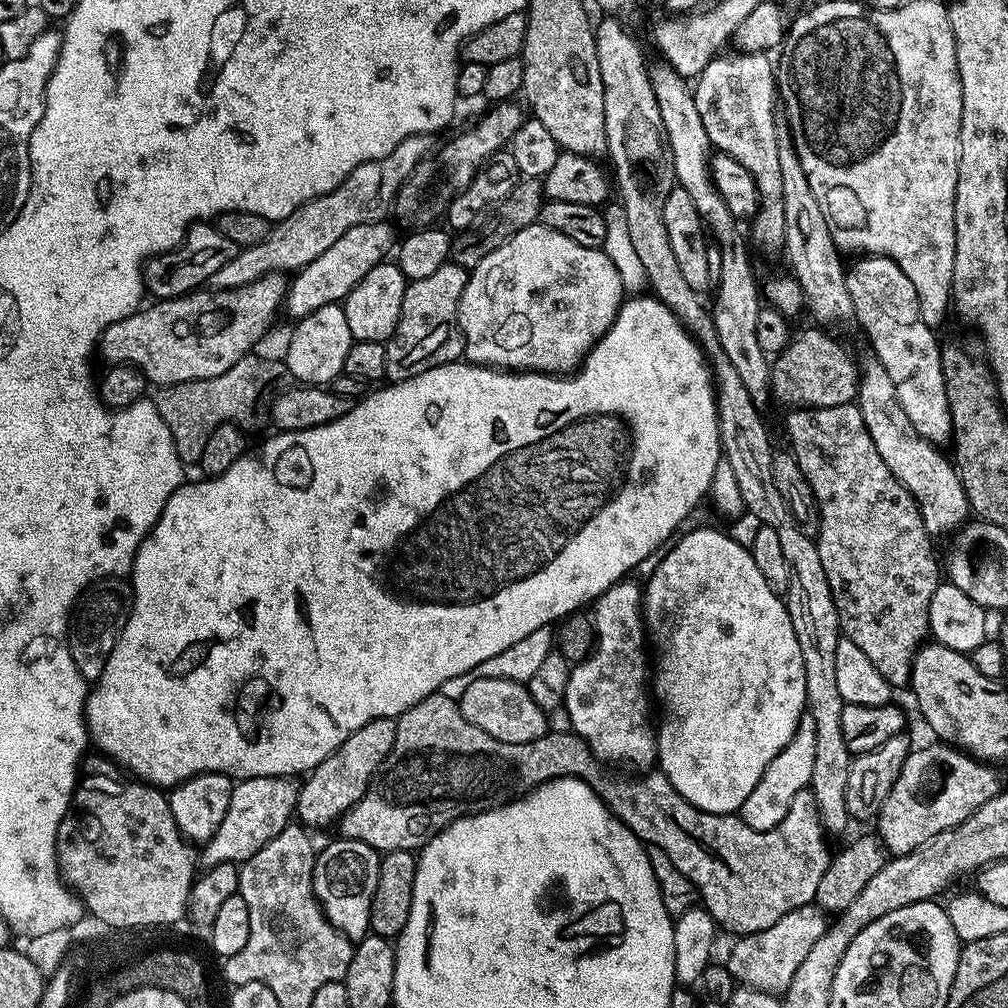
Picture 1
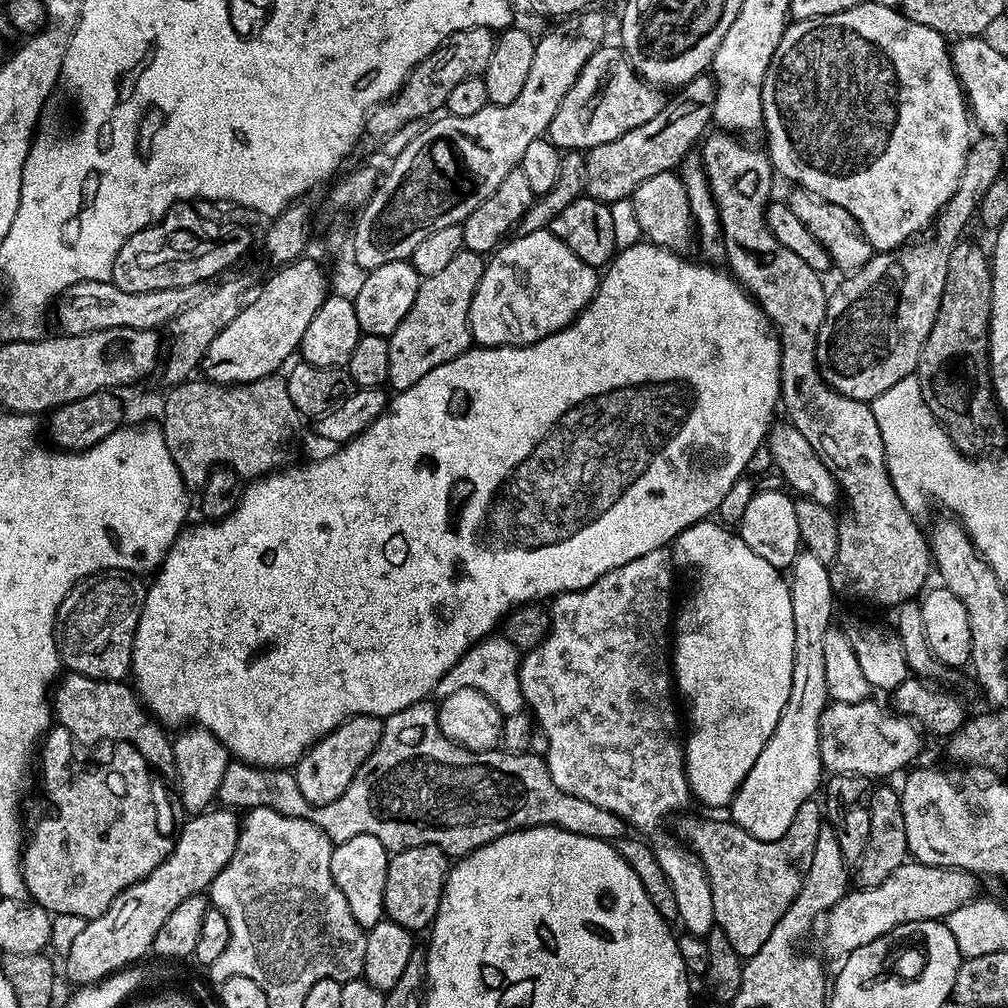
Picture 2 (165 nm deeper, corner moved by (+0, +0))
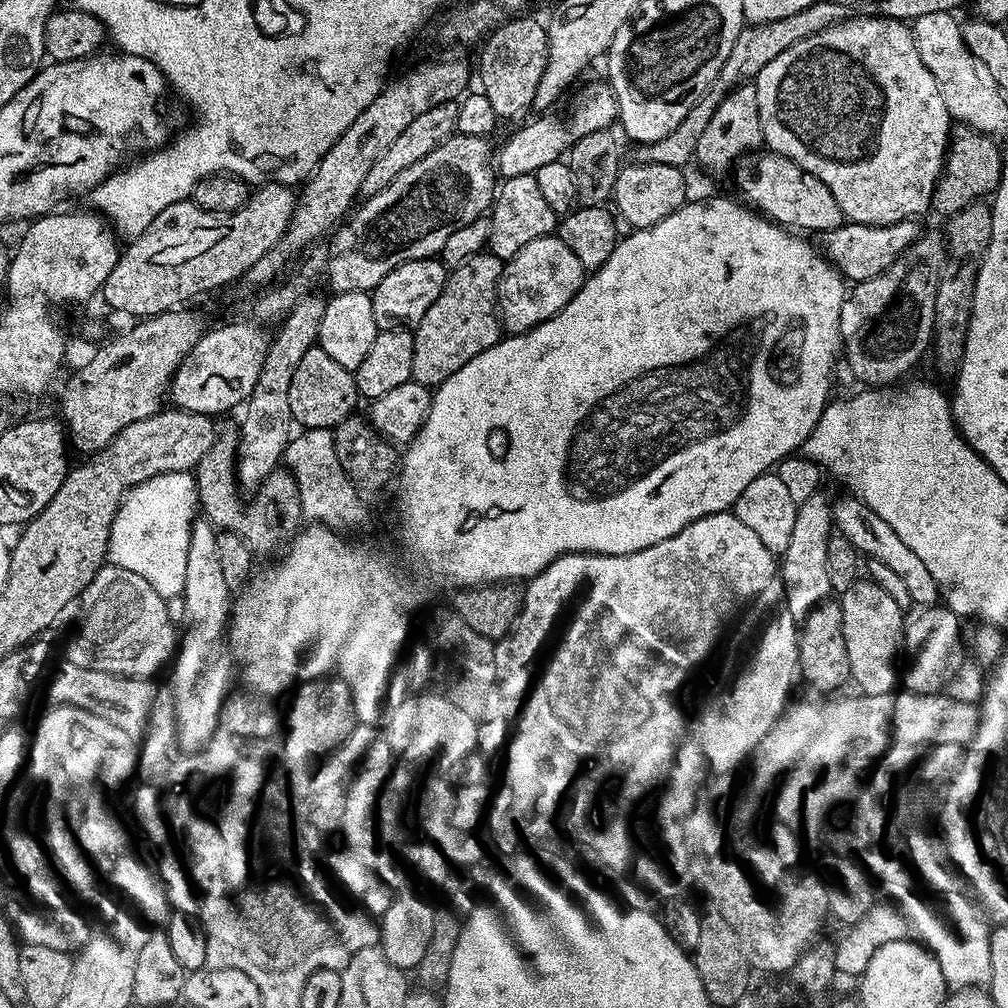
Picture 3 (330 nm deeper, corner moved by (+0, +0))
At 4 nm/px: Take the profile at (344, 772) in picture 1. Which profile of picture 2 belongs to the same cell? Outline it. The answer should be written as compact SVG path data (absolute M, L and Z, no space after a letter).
M351 716L314 746L306 749L304 757L294 766L302 798L318 806L326 806L334 802L334 798L342 798L346 786L350 786L362 762L366 762L366 758L370 758L370 754L378 746L383 729L384 720L379 716Z

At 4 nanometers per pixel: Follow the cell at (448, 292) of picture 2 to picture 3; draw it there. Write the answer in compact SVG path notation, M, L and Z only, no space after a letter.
M485 250L466 258L457 268L451 269L448 280L442 286L442 294L434 298L434 306L422 314L422 318L414 326L414 366L412 379L419 384L439 386L454 370L462 370L470 358L482 354L482 350L490 350L502 339L502 325L498 315L496 302L496 285L500 282L500 275L505 261L499 260L491 252Z

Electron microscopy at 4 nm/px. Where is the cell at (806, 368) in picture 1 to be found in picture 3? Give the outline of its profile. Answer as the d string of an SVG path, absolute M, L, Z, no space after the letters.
M936 232L921 235L916 243L904 253L899 256L896 261L885 270L882 274L878 274L869 280L861 280L851 285L850 291L845 295L844 305L840 311L840 338L842 341L842 356L848 359L848 368L860 380L865 380L865 385L880 386L876 384L888 384L891 380L896 380L899 376L904 376L920 359L924 356L924 351L929 351L930 345L934 340L934 325L936 322L936 295L938 294L938 282L940 281L940 273L944 271L946 263L946 240L943 235L940 236Z

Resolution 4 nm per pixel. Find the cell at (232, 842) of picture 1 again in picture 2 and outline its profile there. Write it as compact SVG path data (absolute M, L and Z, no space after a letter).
M216 806L189 815L187 819L180 833L174 836L172 853L145 880L124 888L101 916L85 923L82 934L63 957L64 972L73 980L73 985L98 983L128 965L143 961L152 952L152 943L162 922L166 922L186 898L211 889L214 878L232 862L242 823L233 809Z

